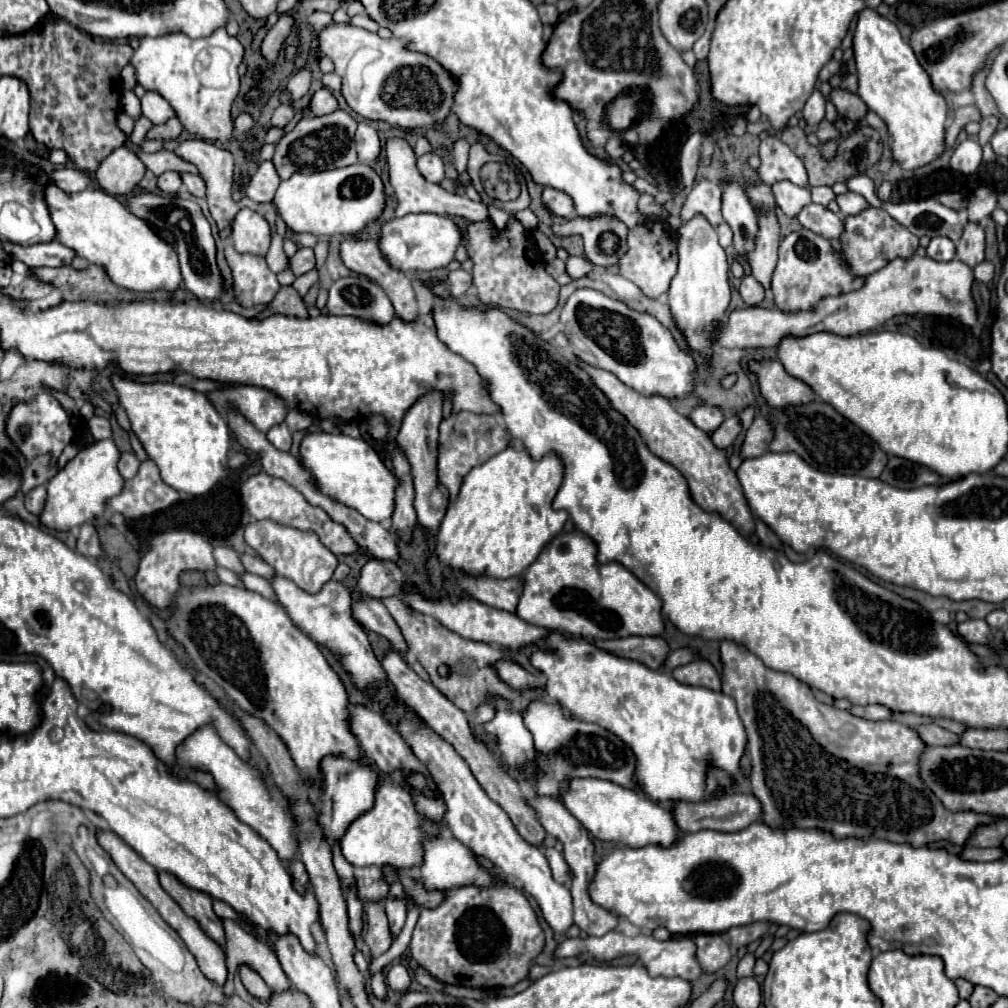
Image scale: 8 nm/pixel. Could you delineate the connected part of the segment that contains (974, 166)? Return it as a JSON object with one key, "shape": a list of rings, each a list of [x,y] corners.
{"shape":[[[974,139],[962,141],[956,147],[956,151],[954,151],[952,159],[950,159],[950,165],[952,165],[954,171],[964,173],[964,175],[976,173],[980,169],[980,165],[982,165],[982,147],[980,147],[980,143],[974,141]]]}

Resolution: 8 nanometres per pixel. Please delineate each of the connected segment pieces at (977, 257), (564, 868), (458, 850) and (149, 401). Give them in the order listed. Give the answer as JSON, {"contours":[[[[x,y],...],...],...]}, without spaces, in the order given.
{"contours":[[[[966,223],[964,233],[956,243],[956,257],[968,267],[976,267],[984,261],[984,229],[978,223]]],[[[544,849],[544,855],[546,855],[546,859],[548,859],[548,863],[550,863],[550,869],[552,869],[552,873],[554,873],[554,879],[558,881],[558,883],[568,883],[568,879],[570,879],[570,875],[568,875],[568,863],[564,861],[564,857],[562,857],[562,853],[558,853],[556,849]]],[[[442,831],[440,835],[428,837],[422,841],[424,847],[424,859],[420,869],[420,883],[426,891],[446,891],[452,887],[460,887],[460,885],[490,885],[494,883],[492,875],[488,871],[484,871],[476,861],[474,861],[474,853],[464,847],[458,839],[452,837],[450,831]]],[[[118,375],[112,377],[112,385],[120,397],[120,405],[126,409],[130,417],[134,433],[142,441],[148,457],[160,469],[160,477],[164,483],[168,483],[180,493],[206,495],[214,487],[214,483],[230,475],[230,469],[228,469],[230,429],[204,393],[192,391],[182,385],[172,385],[172,383],[136,383],[136,381],[122,379]]]]}

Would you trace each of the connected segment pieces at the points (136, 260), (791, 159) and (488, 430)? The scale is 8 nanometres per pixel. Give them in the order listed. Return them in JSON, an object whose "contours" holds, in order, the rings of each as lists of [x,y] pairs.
{"contours":[[[[48,185],[46,199],[52,221],[56,223],[56,239],[90,263],[104,267],[118,287],[138,293],[174,293],[182,287],[182,273],[174,247],[158,237],[144,219],[136,217],[116,197],[106,195],[102,189],[86,189],[76,195],[66,195],[58,187]]],[[[766,137],[760,143],[758,151],[762,165],[758,167],[758,177],[772,185],[774,181],[788,179],[794,185],[806,185],[808,182],[804,161],[780,139],[780,137]]],[[[462,411],[462,413],[450,415],[448,419],[442,421],[438,441],[440,441],[440,445],[438,445],[438,451],[440,451],[440,455],[438,455],[438,477],[440,477],[440,483],[448,487],[450,501],[454,501],[466,473],[470,469],[474,469],[476,465],[486,463],[492,455],[500,453],[504,447],[508,447],[510,435],[500,425],[498,415],[474,415],[474,413]]]]}

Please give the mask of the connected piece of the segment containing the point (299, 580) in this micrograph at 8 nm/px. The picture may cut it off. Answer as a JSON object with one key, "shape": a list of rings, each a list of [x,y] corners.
{"shape":[[[268,519],[264,521],[252,521],[246,527],[244,539],[250,547],[254,547],[260,557],[270,563],[282,577],[292,579],[300,589],[306,593],[320,591],[334,575],[334,569],[338,567],[338,557],[324,547],[324,543],[314,533],[302,533],[292,527],[284,527],[278,523],[272,523]]]}

